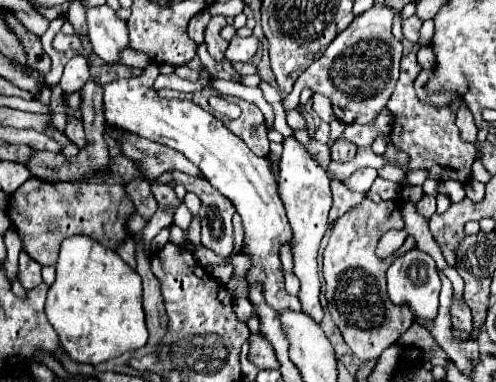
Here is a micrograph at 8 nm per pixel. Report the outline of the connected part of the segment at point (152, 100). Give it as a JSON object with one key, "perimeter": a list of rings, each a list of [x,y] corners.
{"perimeter":[[[149,64],[141,76],[129,80],[113,80],[103,86],[103,112],[109,124],[121,126],[147,140],[165,144],[183,152],[201,174],[231,200],[237,214],[243,218],[245,252],[251,256],[253,266],[247,272],[249,284],[261,282],[265,300],[277,310],[299,312],[301,304],[289,296],[283,286],[283,272],[279,262],[279,244],[291,242],[291,228],[285,216],[277,186],[269,170],[269,160],[253,156],[253,152],[207,110],[189,100],[163,100],[157,96],[153,82],[159,76],[159,66]]]}

